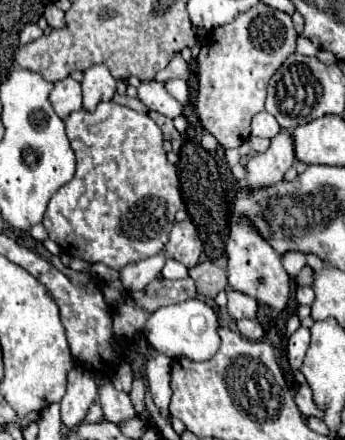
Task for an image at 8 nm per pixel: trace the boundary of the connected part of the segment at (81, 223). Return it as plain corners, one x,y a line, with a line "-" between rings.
100,101
96,111
74,111
66,119
66,135
76,153
76,175
70,183
60,187
44,213
44,227
50,239
70,257
78,257
86,263
104,263
116,271
132,261
142,261
164,249
168,243
170,227
174,225
174,213
182,205
180,181
176,167
166,159
162,147
160,127
148,117
122,107
112,101

